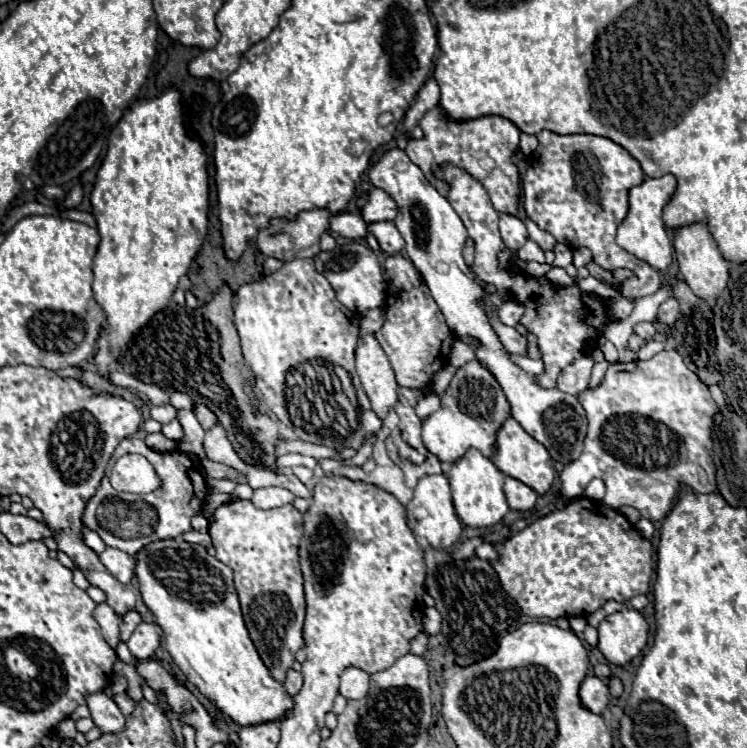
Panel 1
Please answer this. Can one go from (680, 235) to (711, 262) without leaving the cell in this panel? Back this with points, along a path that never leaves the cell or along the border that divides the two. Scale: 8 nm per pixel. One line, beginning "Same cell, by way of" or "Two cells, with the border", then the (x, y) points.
Same cell, by way of (694, 262)

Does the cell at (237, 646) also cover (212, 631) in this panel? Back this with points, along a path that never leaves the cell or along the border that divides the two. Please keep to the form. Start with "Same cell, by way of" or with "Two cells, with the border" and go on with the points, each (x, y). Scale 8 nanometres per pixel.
Same cell, by way of (224, 639)

